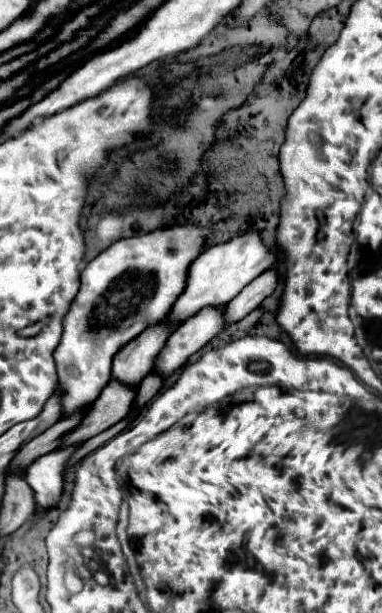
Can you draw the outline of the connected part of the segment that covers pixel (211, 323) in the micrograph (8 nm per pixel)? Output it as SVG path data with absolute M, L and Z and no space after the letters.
M211 305L201 309L201 313L195 313L193 317L189 317L189 321L183 321L183 325L177 327L177 331L173 333L173 337L169 337L153 369L157 369L157 373L165 373L165 377L171 375L195 351L207 345L223 329L225 329L225 305Z

